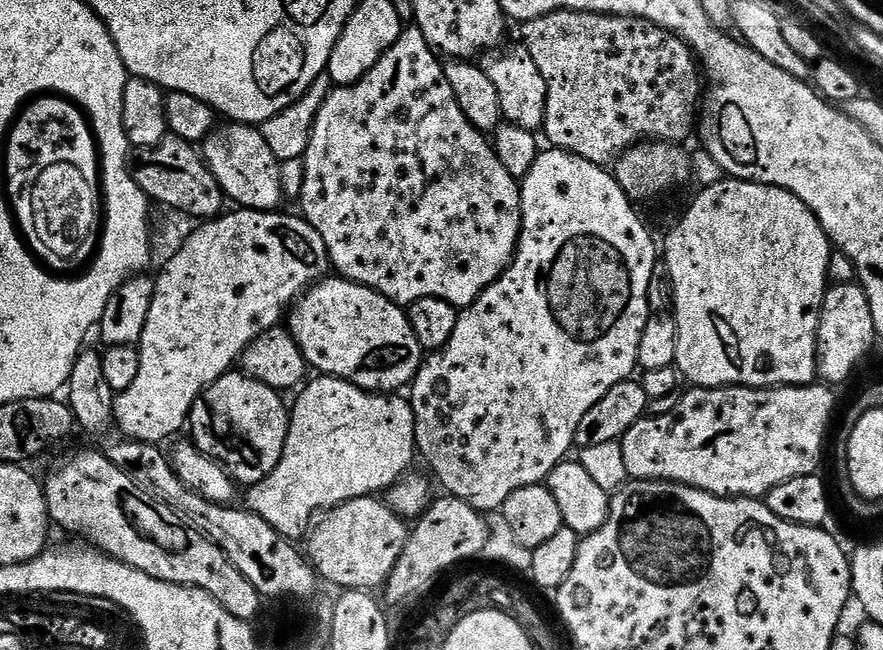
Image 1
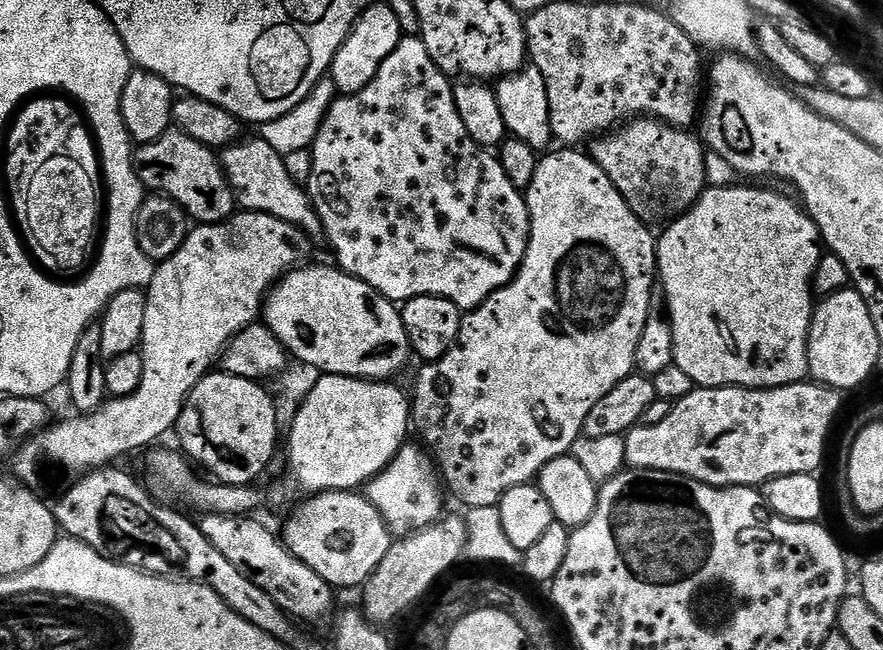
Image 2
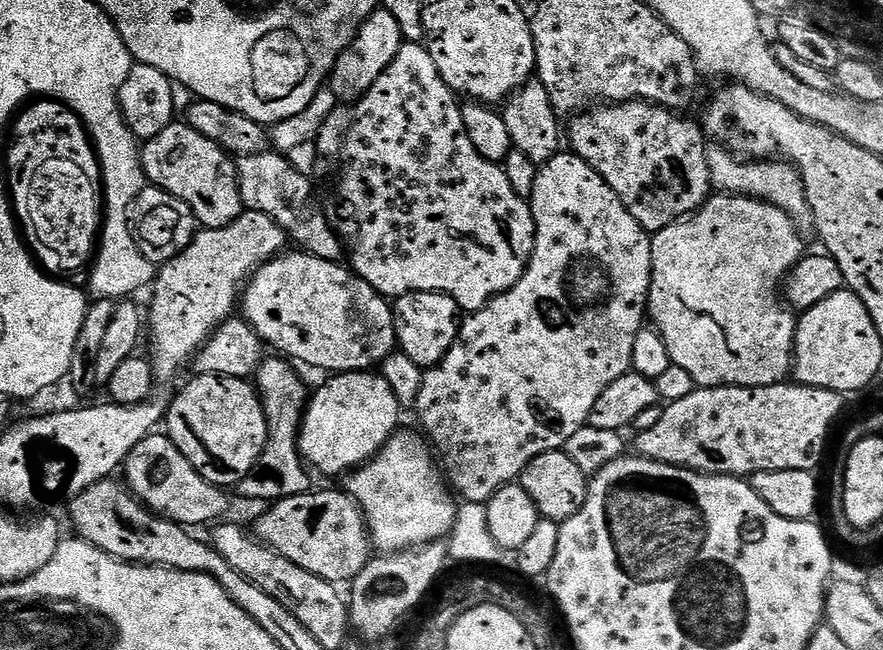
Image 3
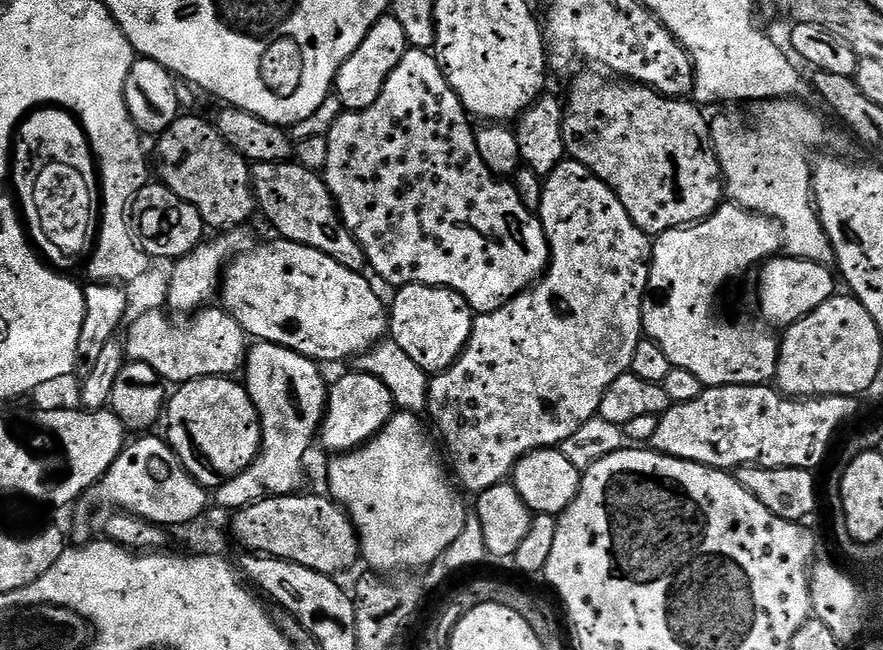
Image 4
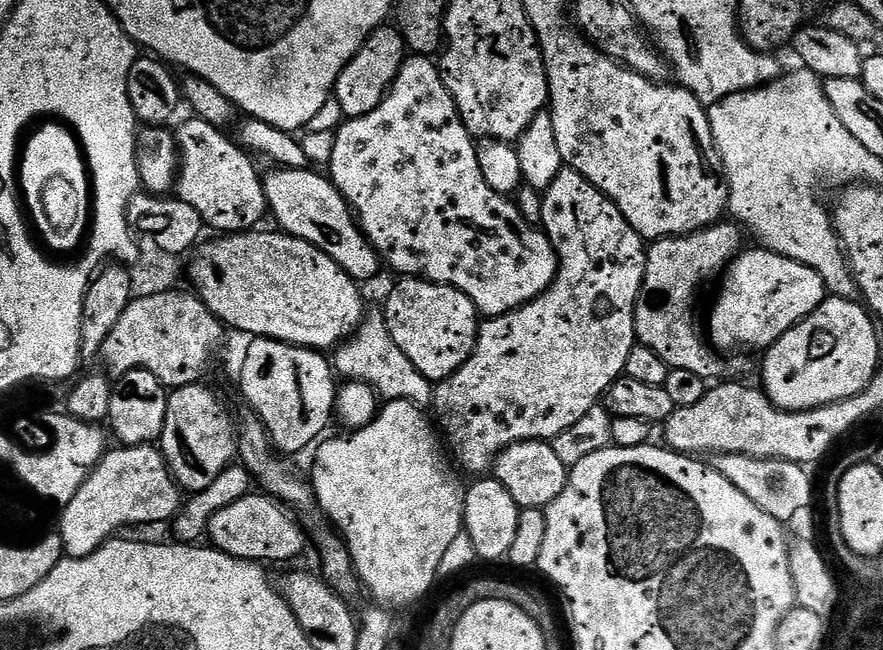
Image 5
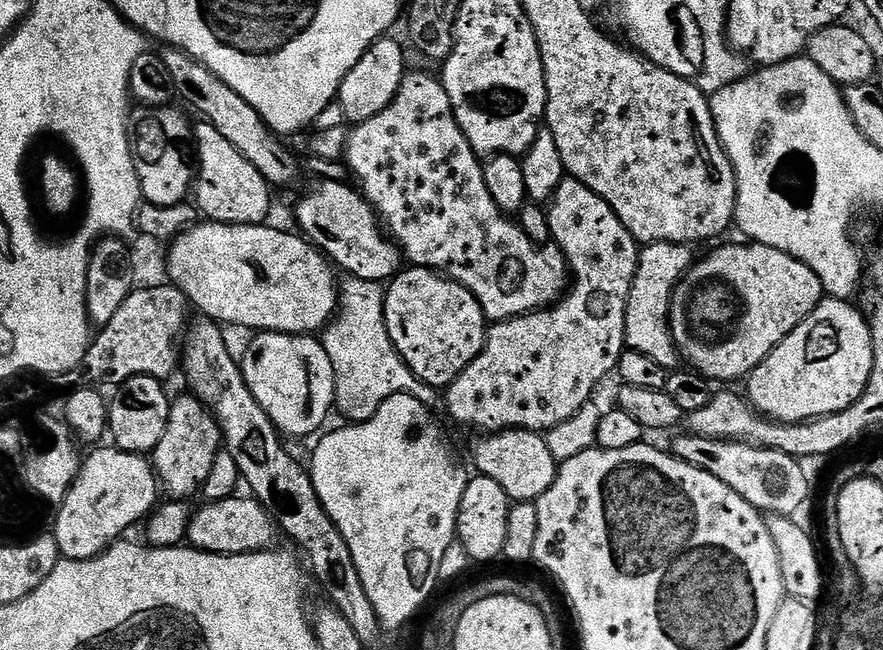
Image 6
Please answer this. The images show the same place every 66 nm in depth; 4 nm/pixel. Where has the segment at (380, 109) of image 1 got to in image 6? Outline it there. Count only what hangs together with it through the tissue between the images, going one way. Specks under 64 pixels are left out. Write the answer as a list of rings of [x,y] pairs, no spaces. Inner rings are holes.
[[[409,71],[404,77],[394,102],[390,102],[390,106],[386,106],[386,110],[382,110],[382,114],[355,125],[349,131],[348,142],[344,146],[342,156],[345,161],[348,159],[349,166],[356,171],[357,181],[355,180],[355,183],[358,185],[359,191],[363,192],[364,197],[374,205],[383,227],[399,246],[403,259],[409,265],[417,268],[431,268],[447,276],[448,279],[456,280],[462,286],[466,286],[466,290],[470,290],[474,294],[474,298],[478,298],[484,316],[490,322],[513,320],[515,316],[526,316],[530,312],[538,312],[541,308],[555,304],[565,295],[570,284],[570,269],[567,263],[556,264],[555,258],[550,253],[544,252],[548,250],[538,250],[537,245],[524,233],[519,223],[511,215],[504,213],[494,202],[494,198],[490,198],[490,190],[486,190],[484,181],[484,164],[481,157],[477,156],[475,150],[470,146],[470,142],[466,142],[466,138],[454,118],[450,94],[446,94],[443,83],[437,77],[435,80],[428,72]]]

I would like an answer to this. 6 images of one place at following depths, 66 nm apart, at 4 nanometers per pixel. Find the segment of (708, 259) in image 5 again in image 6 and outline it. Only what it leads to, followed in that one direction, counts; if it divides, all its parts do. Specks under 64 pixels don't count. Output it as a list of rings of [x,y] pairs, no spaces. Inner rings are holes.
[[[687,243],[645,244],[640,248],[640,261],[634,274],[632,289],[628,295],[626,310],[625,345],[638,354],[646,354],[646,358],[654,358],[658,366],[669,370],[681,367],[682,357],[676,340],[672,337],[670,313],[672,310],[672,295],[680,284],[680,279],[692,267],[694,255]]]

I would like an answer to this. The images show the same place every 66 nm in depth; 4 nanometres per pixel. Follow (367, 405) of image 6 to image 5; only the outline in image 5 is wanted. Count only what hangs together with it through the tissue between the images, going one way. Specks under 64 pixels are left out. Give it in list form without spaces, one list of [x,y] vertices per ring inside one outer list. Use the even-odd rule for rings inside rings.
[[[369,311],[364,321],[359,324],[356,331],[335,349],[334,372],[337,377],[351,382],[357,380],[368,384],[376,391],[377,397],[385,401],[408,400],[425,410],[432,408],[433,381],[426,377],[394,346],[394,338],[390,338],[390,330],[384,321],[383,311]]]

